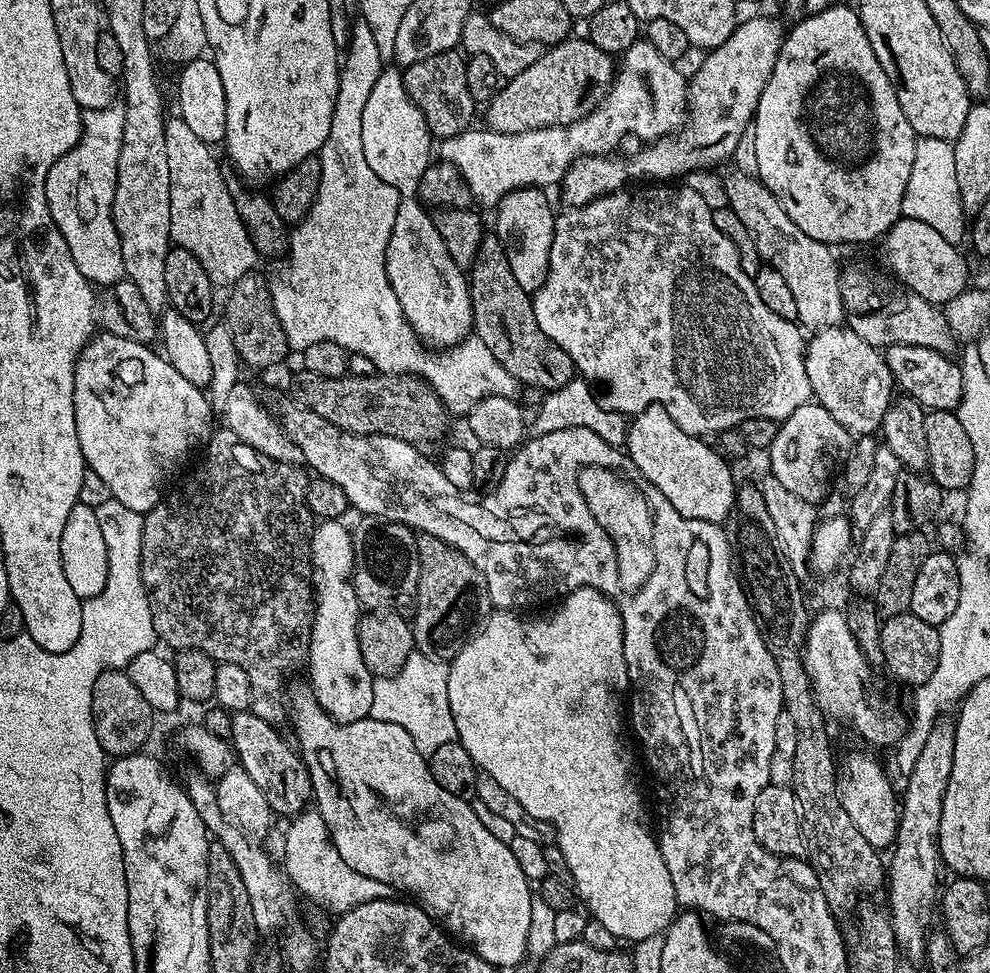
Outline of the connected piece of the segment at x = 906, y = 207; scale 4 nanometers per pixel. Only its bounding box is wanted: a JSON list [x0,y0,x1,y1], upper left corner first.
[901,137,966,246]

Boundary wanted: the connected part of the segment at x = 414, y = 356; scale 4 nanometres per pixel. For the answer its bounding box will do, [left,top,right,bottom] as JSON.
[272,22,518,418]

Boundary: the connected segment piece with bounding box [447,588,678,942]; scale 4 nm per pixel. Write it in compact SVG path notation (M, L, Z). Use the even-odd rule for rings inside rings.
M578 588L572 592L567 593L557 603L557 608L553 610L549 616L524 616L528 614L517 614L512 610L496 610L491 613L477 627L476 631L469 636L468 641L462 646L462 650L455 658L447 665L448 670L448 697L450 698L450 714L454 714L454 726L456 727L456 739L460 741L462 746L466 746L466 754L470 754L470 758L476 763L477 769L483 775L494 778L494 782L498 782L498 786L502 786L502 790L506 790L506 794L510 794L510 798L514 798L522 805L522 810L526 810L526 814L530 814L534 818L538 818L542 822L546 822L552 828L554 833L554 843L561 848L561 852L566 863L569 866L570 873L573 874L574 891L578 897L581 905L588 904L587 911L590 913L591 919L602 922L602 926L606 926L606 930L610 930L610 934L614 934L617 941L635 942L642 938L650 938L651 936L661 935L667 929L668 925L672 923L674 917L678 912L678 905L676 903L676 895L674 894L673 883L670 882L670 874L666 871L666 862L662 862L662 854L660 853L660 845L657 837L648 829L648 816L644 813L644 800L640 797L640 792L636 789L636 780L632 777L632 760L628 757L628 748L624 745L624 736L620 733L620 727L625 727L626 716L620 713L620 699L624 696L624 688L629 687L628 682L628 667L626 666L626 658L624 657L624 631L622 630L622 618L620 612L616 609L613 600L609 600L602 593L594 588Z

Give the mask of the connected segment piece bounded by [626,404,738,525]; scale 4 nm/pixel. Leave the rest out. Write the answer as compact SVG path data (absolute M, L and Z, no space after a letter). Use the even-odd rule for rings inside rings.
M652 404L631 417L626 451L645 478L666 494L666 502L678 514L718 525L723 525L732 515L738 487L737 481L732 481L733 465L707 439L682 430L662 406Z

